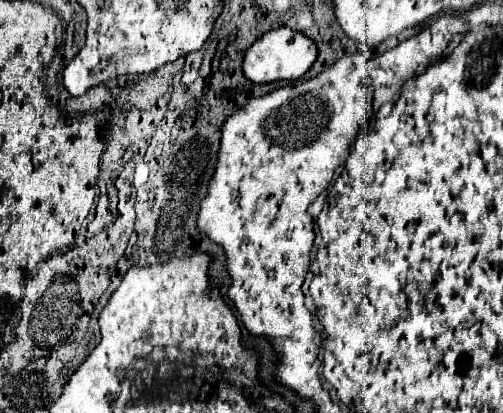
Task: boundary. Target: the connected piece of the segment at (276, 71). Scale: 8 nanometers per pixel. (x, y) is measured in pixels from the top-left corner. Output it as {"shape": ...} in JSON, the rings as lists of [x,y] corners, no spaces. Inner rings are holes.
{"shape":[[[280,25],[276,29],[270,29],[266,33],[262,33],[244,53],[244,63],[242,63],[242,71],[244,75],[254,81],[254,83],[270,83],[270,81],[296,81],[300,79],[316,61],[318,49],[314,45],[314,41],[310,37],[306,37],[300,31],[294,31],[286,25]]]}

